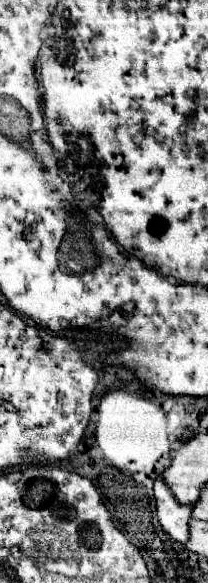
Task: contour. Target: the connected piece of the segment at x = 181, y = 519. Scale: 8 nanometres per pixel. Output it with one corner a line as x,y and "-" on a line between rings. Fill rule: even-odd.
164,478
154,482
156,490
156,514
162,528
178,542
188,542
188,520
192,518
192,506
184,506
172,496
170,488
164,484

